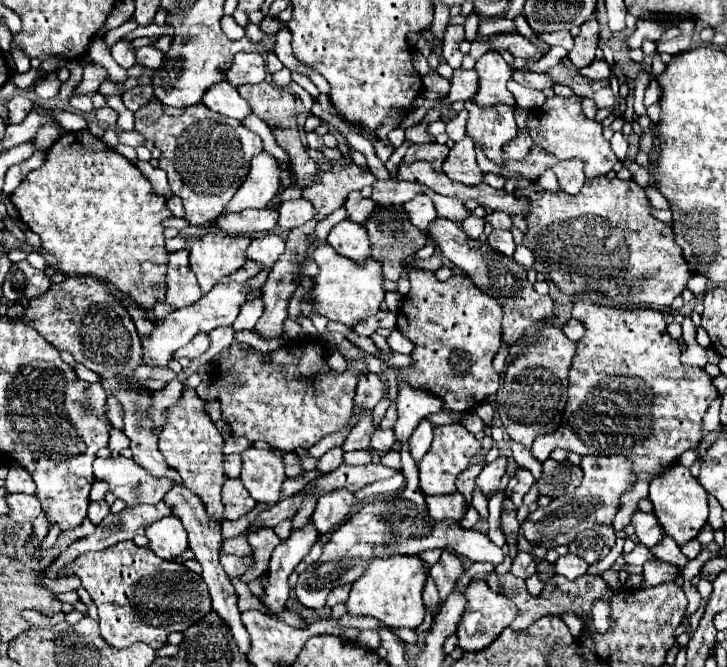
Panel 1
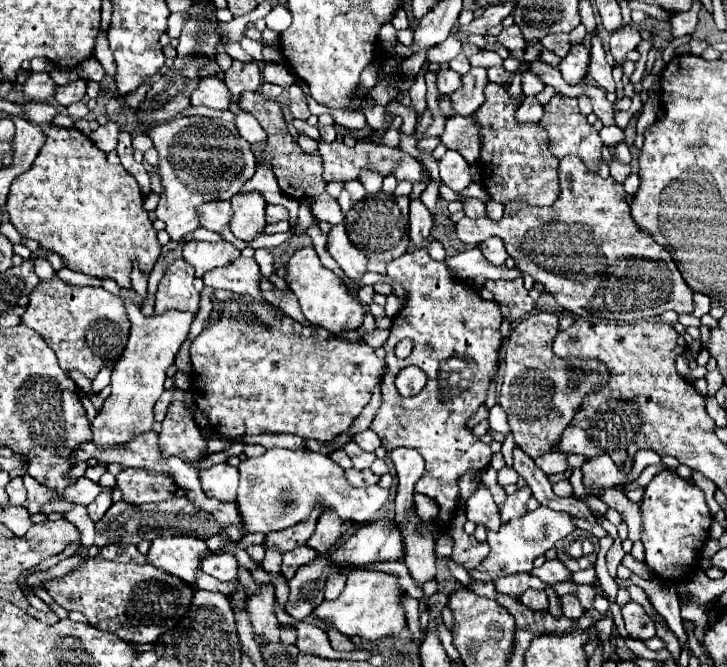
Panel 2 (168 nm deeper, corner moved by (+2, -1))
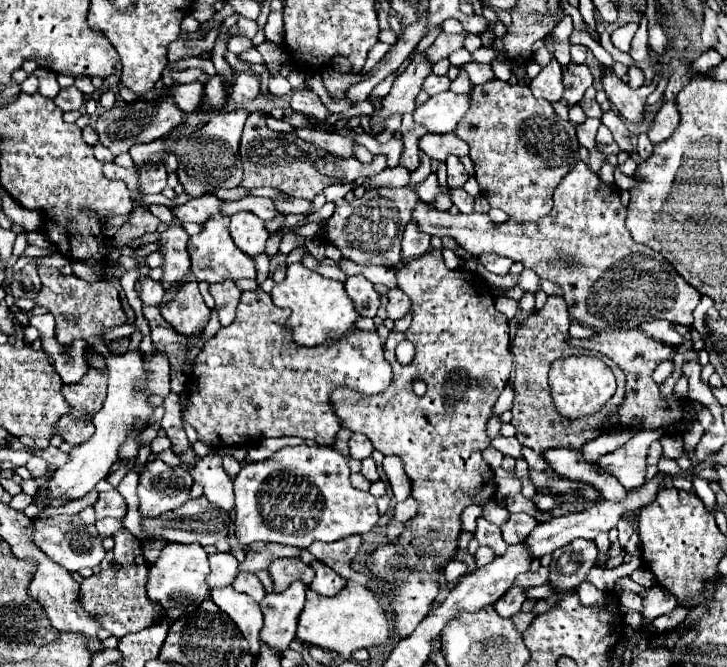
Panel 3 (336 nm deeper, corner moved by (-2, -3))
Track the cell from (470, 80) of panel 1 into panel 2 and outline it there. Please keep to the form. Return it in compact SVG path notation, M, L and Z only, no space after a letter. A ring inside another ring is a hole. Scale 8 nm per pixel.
M438 70L436 72L436 86L440 94L450 94L460 88L460 74L454 70Z

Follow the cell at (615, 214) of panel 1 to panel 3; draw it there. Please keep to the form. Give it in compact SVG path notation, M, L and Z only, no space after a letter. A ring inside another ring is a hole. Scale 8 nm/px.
M582 160L576 162L554 190L554 206L544 220L494 224L488 214L452 216L450 212L430 210L424 202L416 204L412 218L426 234L450 236L472 256L496 252L522 262L524 268L534 270L540 278L558 284L564 290L570 316L584 326L628 330L652 320L670 320L684 326L692 326L694 322L692 312L698 306L700 294L660 252L632 240L626 228L626 208L620 204L620 190L600 180Z

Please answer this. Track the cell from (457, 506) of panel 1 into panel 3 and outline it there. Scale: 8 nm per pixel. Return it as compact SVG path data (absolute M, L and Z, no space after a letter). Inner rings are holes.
M406 498L404 502L400 502L400 504L396 504L396 508L394 508L394 518L398 520L398 522L408 522L408 520L412 520L414 516L416 516L416 508L418 508L418 502L416 502L416 498Z

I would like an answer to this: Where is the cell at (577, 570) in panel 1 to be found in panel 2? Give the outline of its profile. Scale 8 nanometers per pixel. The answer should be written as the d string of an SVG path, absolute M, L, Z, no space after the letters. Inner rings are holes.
M546 560L540 568L534 568L530 574L536 576L536 578L540 578L546 584L568 582L570 580L570 572L566 570L566 566L560 560Z

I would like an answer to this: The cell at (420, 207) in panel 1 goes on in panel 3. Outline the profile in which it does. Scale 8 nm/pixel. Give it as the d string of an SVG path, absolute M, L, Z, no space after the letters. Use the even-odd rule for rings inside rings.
M410 222L404 230L404 240L402 240L402 258L410 260L420 254L426 254L430 250L430 236L420 230L416 222Z

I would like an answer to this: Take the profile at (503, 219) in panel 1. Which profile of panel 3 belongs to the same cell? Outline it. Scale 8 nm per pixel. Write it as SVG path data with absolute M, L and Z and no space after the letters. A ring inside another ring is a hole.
M454 188L450 198L452 198L454 206L456 206L462 214L470 214L470 212L474 212L474 198L472 198L470 194L466 194L462 188Z

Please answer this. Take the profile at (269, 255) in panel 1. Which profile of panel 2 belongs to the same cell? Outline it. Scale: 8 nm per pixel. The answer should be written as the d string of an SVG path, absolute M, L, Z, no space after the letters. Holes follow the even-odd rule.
M240 258L232 262L226 268L214 268L212 272L204 274L204 284L218 290L230 290L234 294L248 294L256 300L262 300L258 280L260 280L260 268L254 258Z

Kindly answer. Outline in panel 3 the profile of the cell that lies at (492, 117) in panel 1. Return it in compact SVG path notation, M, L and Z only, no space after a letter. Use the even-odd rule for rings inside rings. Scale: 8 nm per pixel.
M454 132L448 134L424 134L420 138L420 150L424 150L434 160L446 160L450 154L468 156L470 146L458 138Z

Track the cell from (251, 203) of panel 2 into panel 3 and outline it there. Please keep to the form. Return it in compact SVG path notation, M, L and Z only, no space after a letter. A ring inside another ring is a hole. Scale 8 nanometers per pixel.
M238 212L232 216L230 236L242 252L256 256L264 252L270 232L266 230L264 220L260 220L254 212Z

